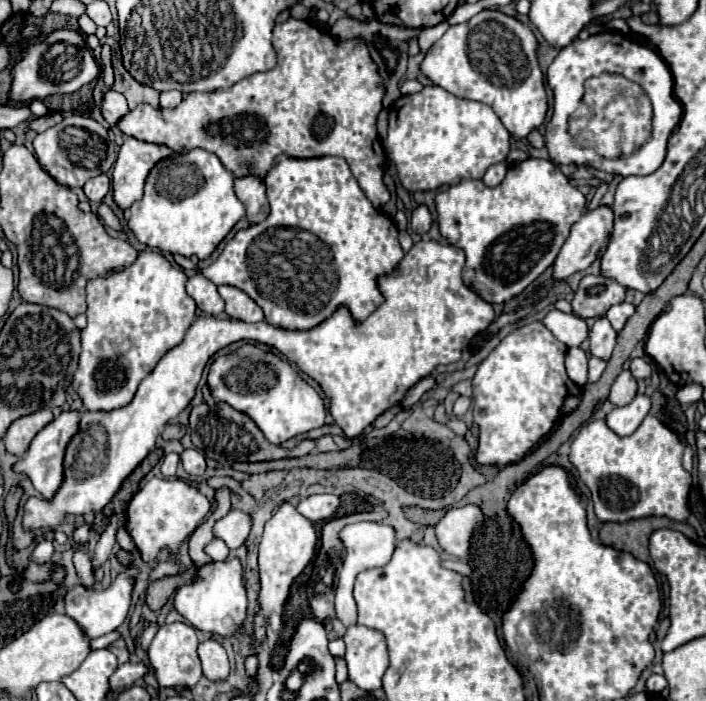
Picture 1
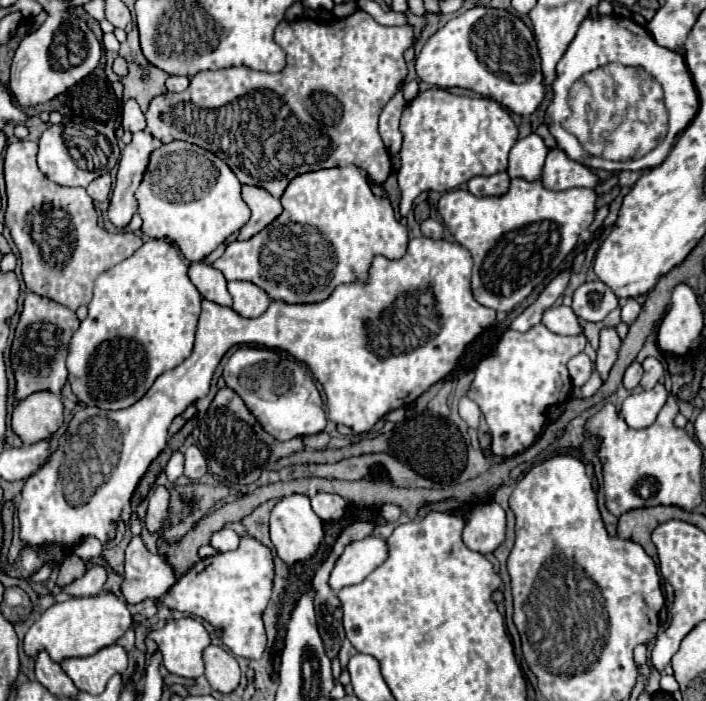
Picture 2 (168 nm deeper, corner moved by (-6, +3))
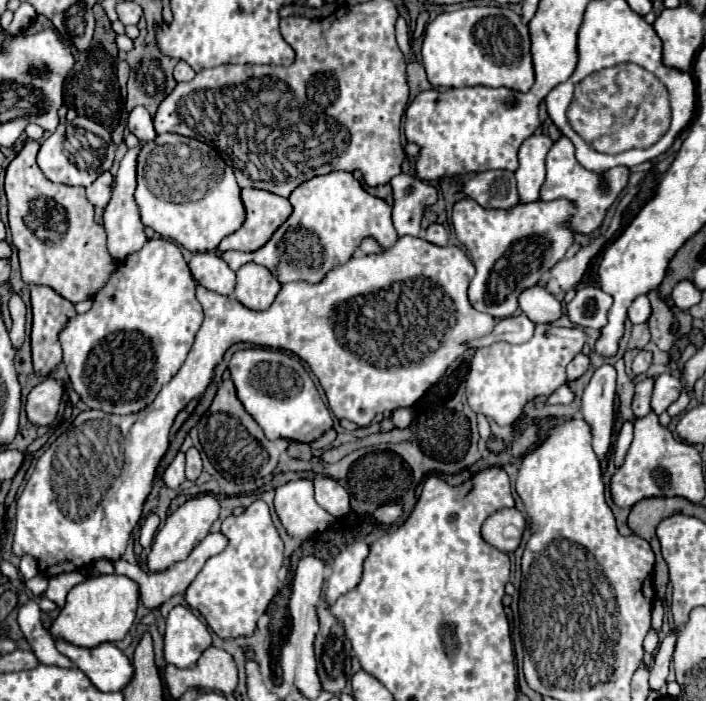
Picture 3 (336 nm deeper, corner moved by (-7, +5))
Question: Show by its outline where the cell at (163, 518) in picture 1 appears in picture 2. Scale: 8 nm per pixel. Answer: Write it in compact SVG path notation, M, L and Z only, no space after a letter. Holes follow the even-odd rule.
M154 486L148 500L148 512L146 512L148 532L150 534L160 532L168 518L170 518L170 490L166 486Z

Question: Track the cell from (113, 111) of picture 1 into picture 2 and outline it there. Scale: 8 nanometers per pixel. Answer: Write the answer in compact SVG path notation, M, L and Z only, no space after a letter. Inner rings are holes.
M132 98L124 102L124 108L122 108L122 128L130 130L130 132L138 132L138 130L146 128L144 114L142 114L140 106L136 104L136 100L132 100Z

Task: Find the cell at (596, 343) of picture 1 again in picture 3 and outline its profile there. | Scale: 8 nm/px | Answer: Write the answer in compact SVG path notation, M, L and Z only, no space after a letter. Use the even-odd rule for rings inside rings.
M603 364L591 376L583 392L583 418L593 428L593 450L603 460L611 448L611 434L615 422L615 368L611 364Z

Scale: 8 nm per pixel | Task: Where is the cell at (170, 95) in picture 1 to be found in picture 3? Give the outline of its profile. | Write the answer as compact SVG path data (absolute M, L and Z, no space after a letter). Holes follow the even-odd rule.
M181 60L181 62L175 66L175 74L173 74L173 76L175 76L177 82L189 82L189 80L195 78L195 70L193 70L187 62Z

